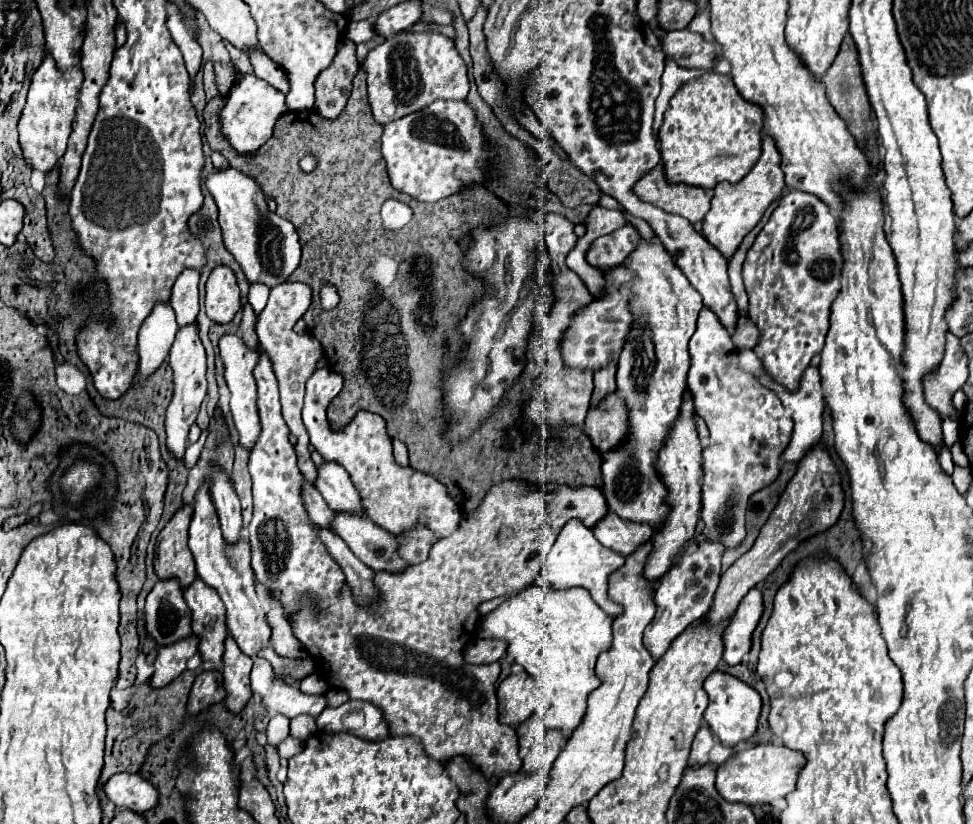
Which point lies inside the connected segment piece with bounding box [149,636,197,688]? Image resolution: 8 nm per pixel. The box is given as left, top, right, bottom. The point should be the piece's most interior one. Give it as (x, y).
(170, 662)

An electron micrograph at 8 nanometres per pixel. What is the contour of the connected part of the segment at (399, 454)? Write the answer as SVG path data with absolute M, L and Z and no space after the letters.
M393 440L393 458L399 466L407 466L409 458L407 458L407 448L405 444L401 444L399 440Z

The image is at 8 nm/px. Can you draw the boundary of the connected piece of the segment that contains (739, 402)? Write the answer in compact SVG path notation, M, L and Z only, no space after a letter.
M703 308L697 320L697 330L689 340L689 356L691 356L691 368L689 368L689 380L687 386L693 392L697 414L705 420L709 428L709 444L703 448L703 490L701 490L701 520L703 528L701 534L711 540L719 542L725 550L737 548L745 538L745 512L749 498L759 492L761 488L773 484L779 476L779 464L781 454L789 444L793 422L785 414L783 404L779 396L761 386L753 376L743 372L737 362L737 348L731 342L731 336L717 324L717 316L709 312L709 308Z

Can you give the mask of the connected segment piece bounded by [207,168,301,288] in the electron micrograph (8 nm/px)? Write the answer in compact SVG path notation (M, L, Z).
M229 168L225 172L213 172L207 178L207 188L219 206L223 244L233 254L247 280L251 284L267 284L269 288L287 282L301 260L299 238L289 220L283 220L277 214L269 212L259 184L255 180L249 180L249 176L241 176L241 172Z

